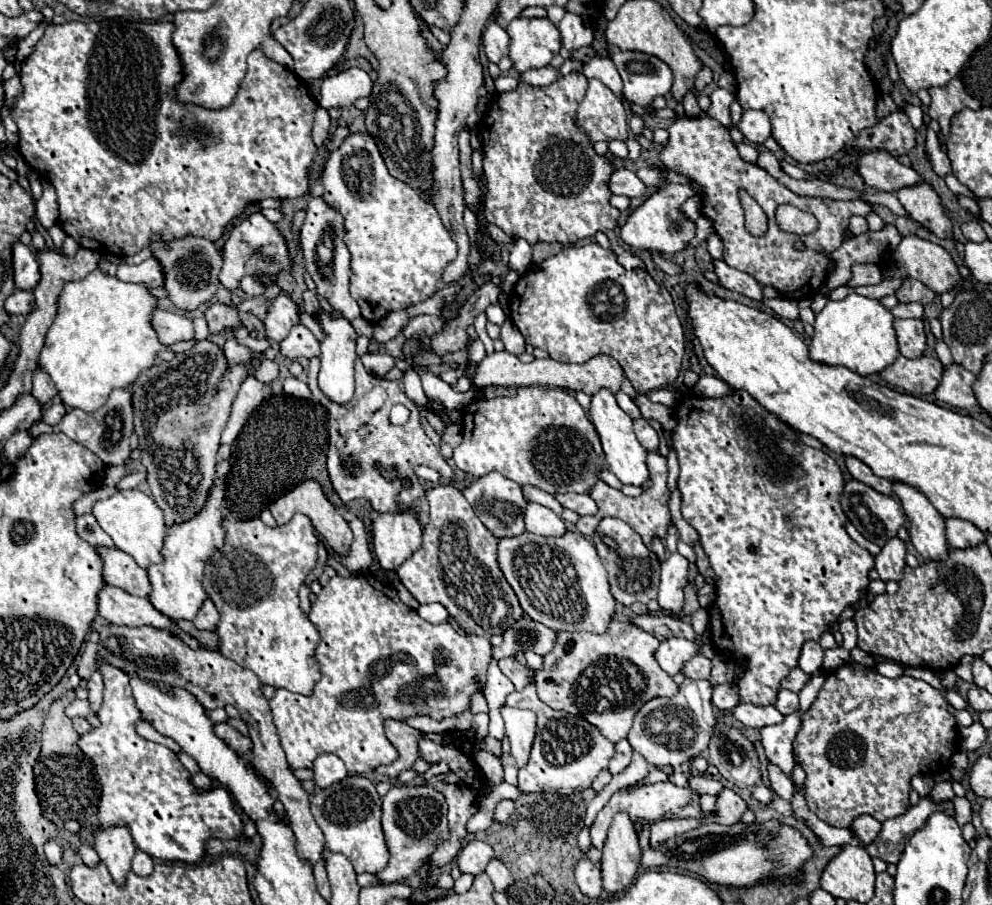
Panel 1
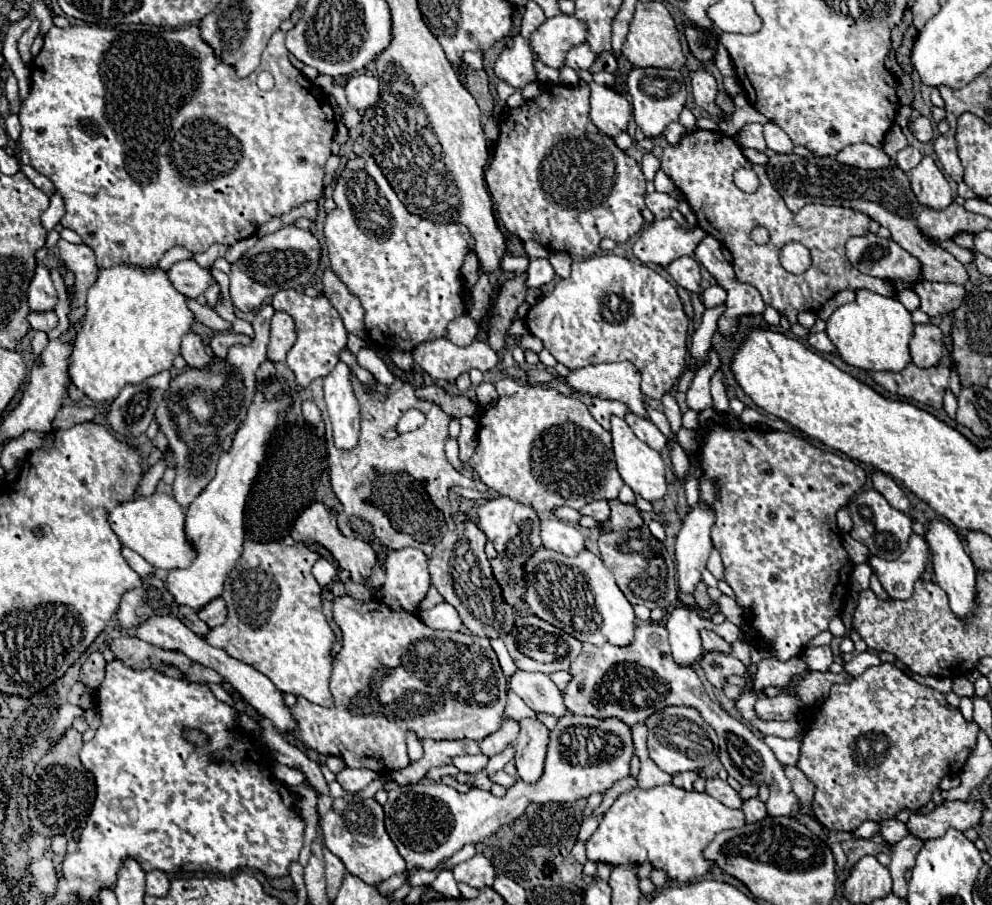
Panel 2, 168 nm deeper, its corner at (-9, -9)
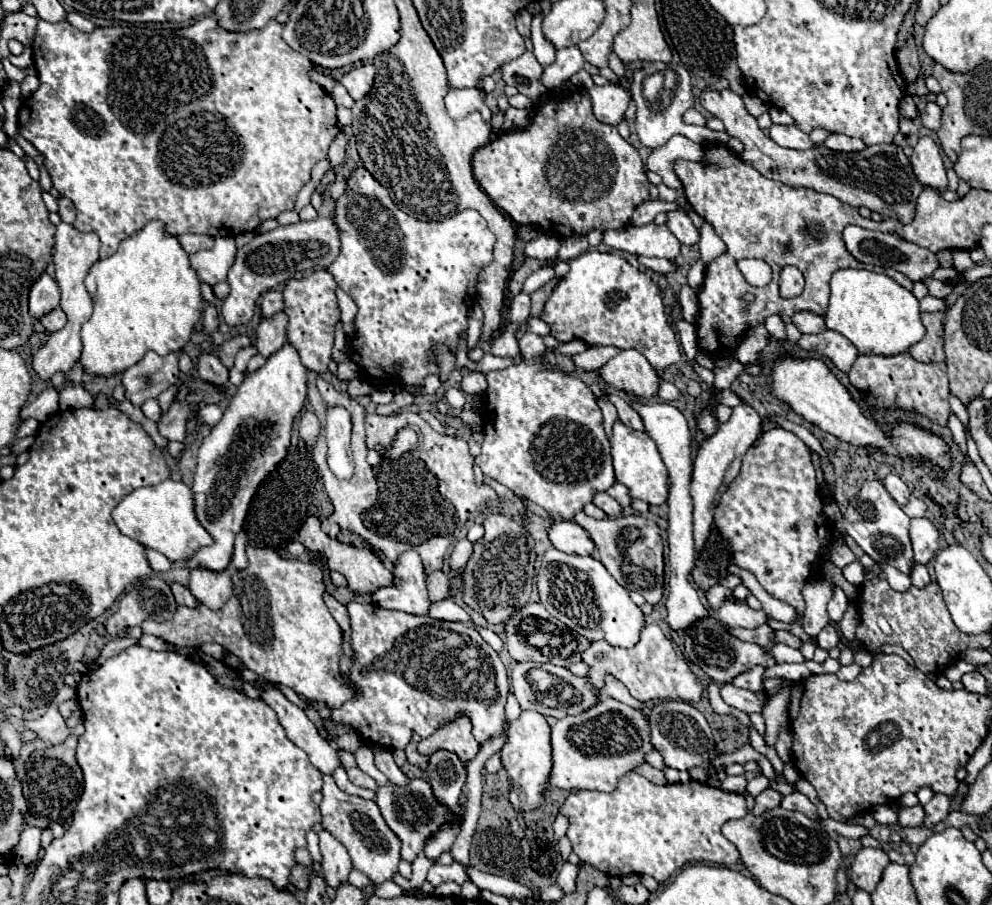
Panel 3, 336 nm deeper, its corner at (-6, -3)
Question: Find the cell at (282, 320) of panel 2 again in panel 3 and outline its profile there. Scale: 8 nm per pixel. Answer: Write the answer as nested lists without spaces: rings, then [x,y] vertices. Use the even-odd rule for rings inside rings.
[[[277,312],[271,318],[263,318],[259,322],[259,326],[257,326],[257,350],[261,356],[269,358],[287,342],[285,328],[287,328],[285,312]]]

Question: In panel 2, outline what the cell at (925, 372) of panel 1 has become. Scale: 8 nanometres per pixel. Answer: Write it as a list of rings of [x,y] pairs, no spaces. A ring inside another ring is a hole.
[[[908,364],[902,372],[872,372],[876,384],[886,388],[892,394],[900,394],[912,398],[920,404],[936,404],[942,408],[942,396],[948,388],[950,368],[948,366],[932,366],[932,368],[918,368]]]

